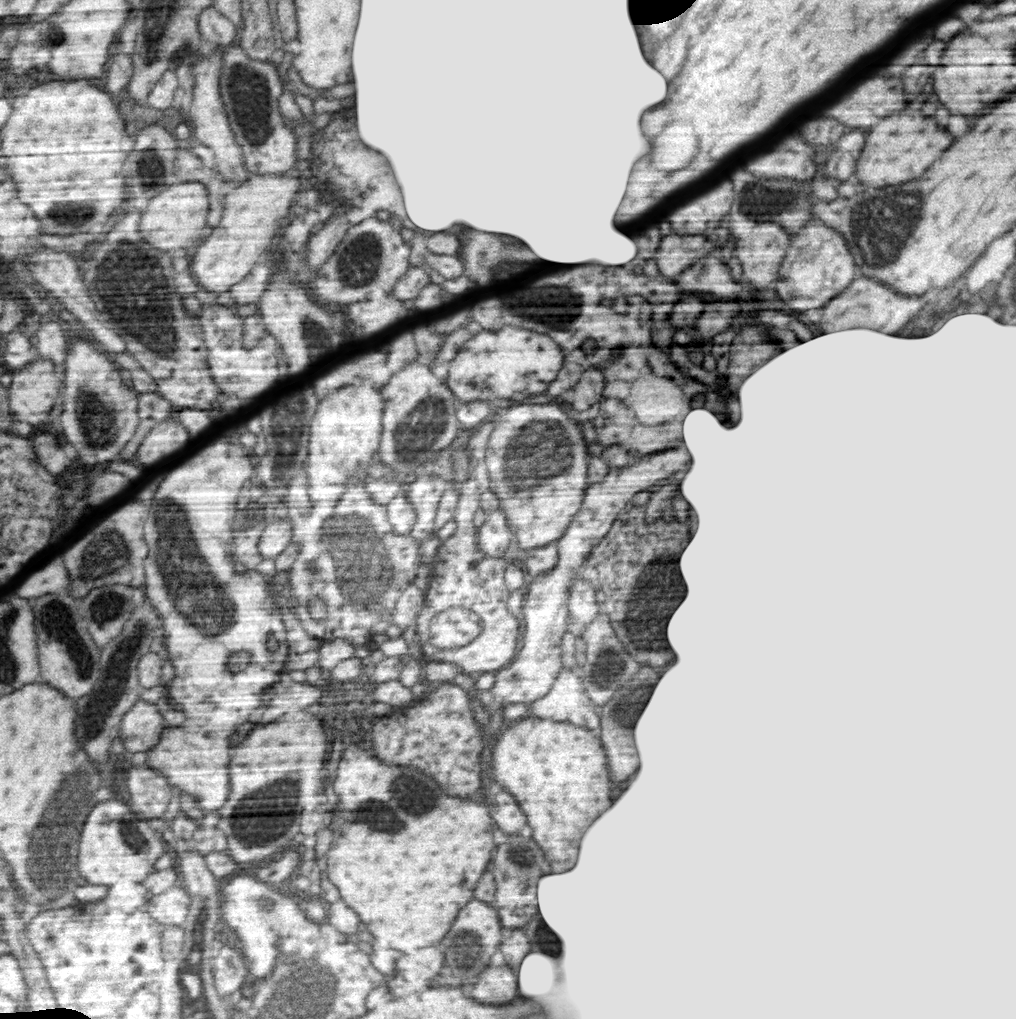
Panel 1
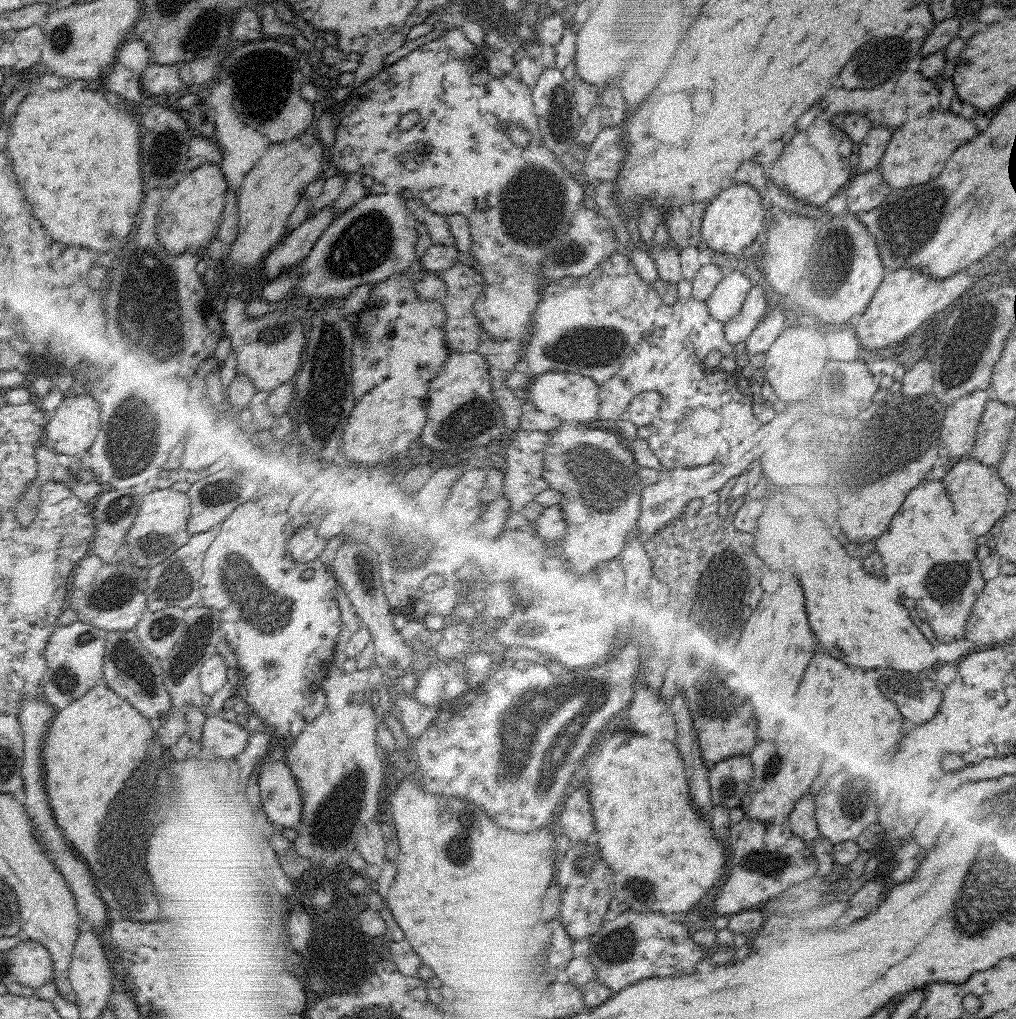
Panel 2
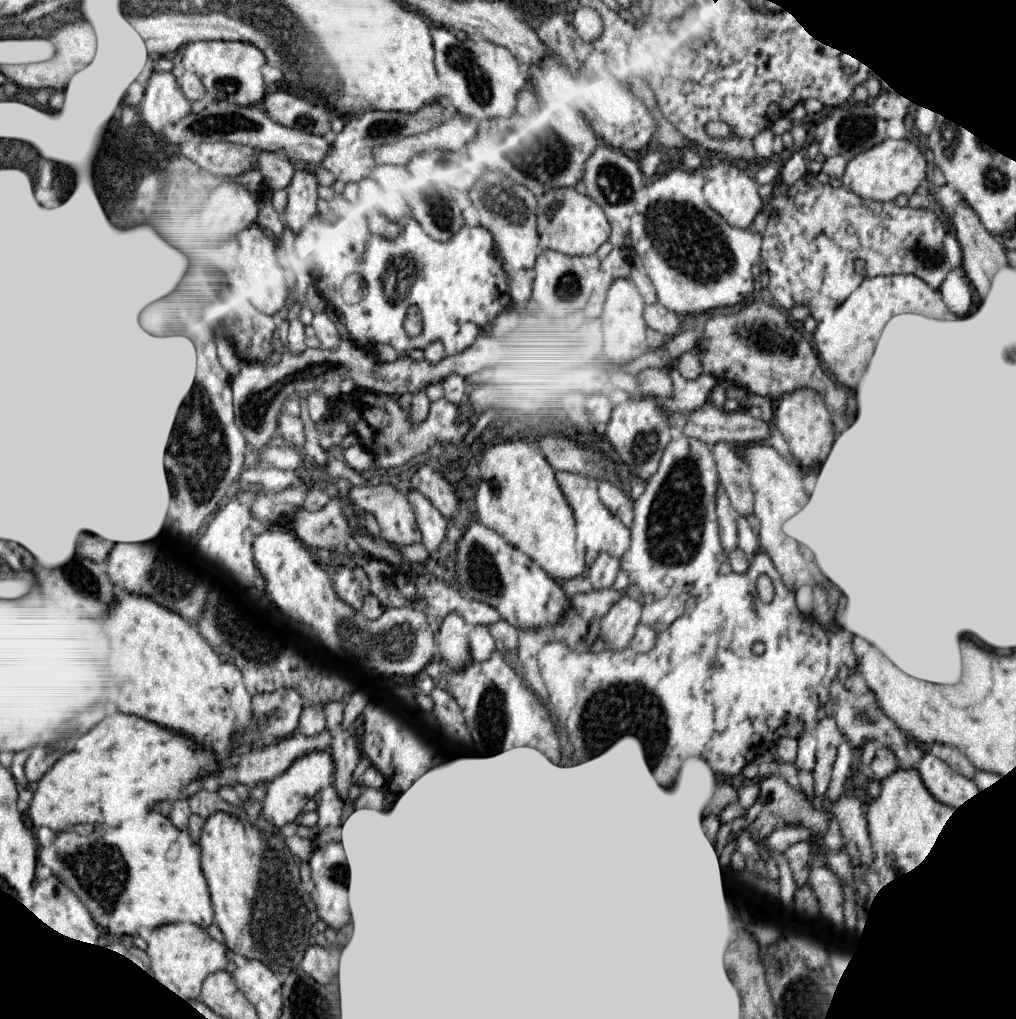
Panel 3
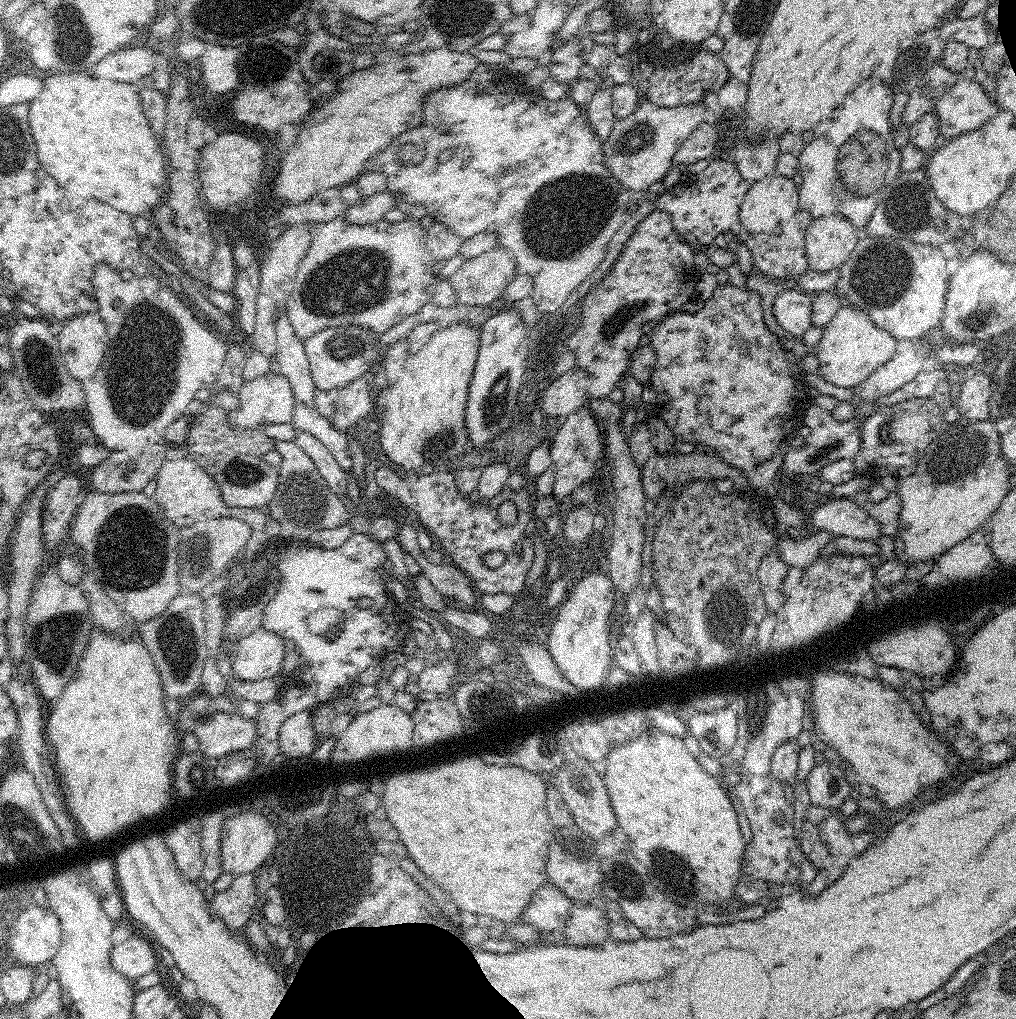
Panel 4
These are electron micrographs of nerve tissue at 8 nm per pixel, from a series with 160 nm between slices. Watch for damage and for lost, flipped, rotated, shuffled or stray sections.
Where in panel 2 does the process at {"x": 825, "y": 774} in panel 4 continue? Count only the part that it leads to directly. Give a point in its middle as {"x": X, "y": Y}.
{"x": 846, "y": 805}

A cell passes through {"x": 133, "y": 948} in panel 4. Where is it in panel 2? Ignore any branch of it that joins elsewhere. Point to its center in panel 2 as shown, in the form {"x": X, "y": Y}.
{"x": 90, "y": 974}

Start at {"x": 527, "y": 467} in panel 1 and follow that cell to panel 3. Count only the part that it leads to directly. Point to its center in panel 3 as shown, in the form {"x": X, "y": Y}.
{"x": 398, "y": 642}

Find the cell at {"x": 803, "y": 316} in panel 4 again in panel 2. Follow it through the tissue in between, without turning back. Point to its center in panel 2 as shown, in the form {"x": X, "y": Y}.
{"x": 737, "y": 331}

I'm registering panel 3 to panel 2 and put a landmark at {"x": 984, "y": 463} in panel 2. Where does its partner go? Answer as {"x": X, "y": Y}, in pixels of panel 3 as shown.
{"x": 205, "y": 968}

